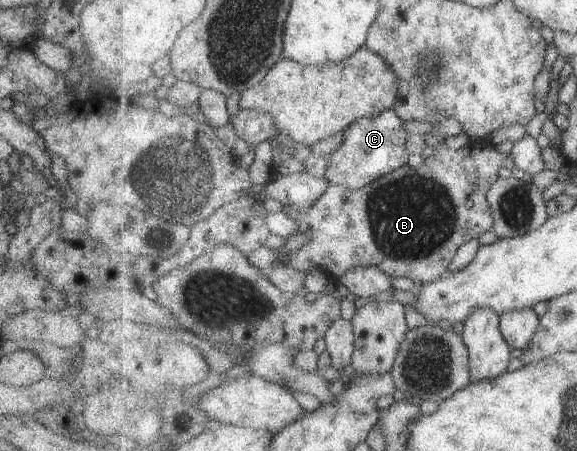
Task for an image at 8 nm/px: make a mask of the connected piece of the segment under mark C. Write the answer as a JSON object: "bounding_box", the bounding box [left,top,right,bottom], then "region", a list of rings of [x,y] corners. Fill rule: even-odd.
{"bounding_box":[327,108,412,189],"region":[[[395,108],[374,117],[365,117],[347,129],[343,144],[333,154],[327,178],[333,185],[362,189],[372,182],[409,164],[412,152],[408,142],[411,134],[405,130],[405,122]]]}

